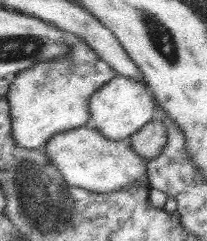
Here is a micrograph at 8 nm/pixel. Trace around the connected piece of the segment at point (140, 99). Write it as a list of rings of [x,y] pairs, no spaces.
[[[116,75],[90,96],[89,118],[85,125],[97,129],[110,141],[122,141],[151,121],[155,105],[153,95],[144,82]]]

